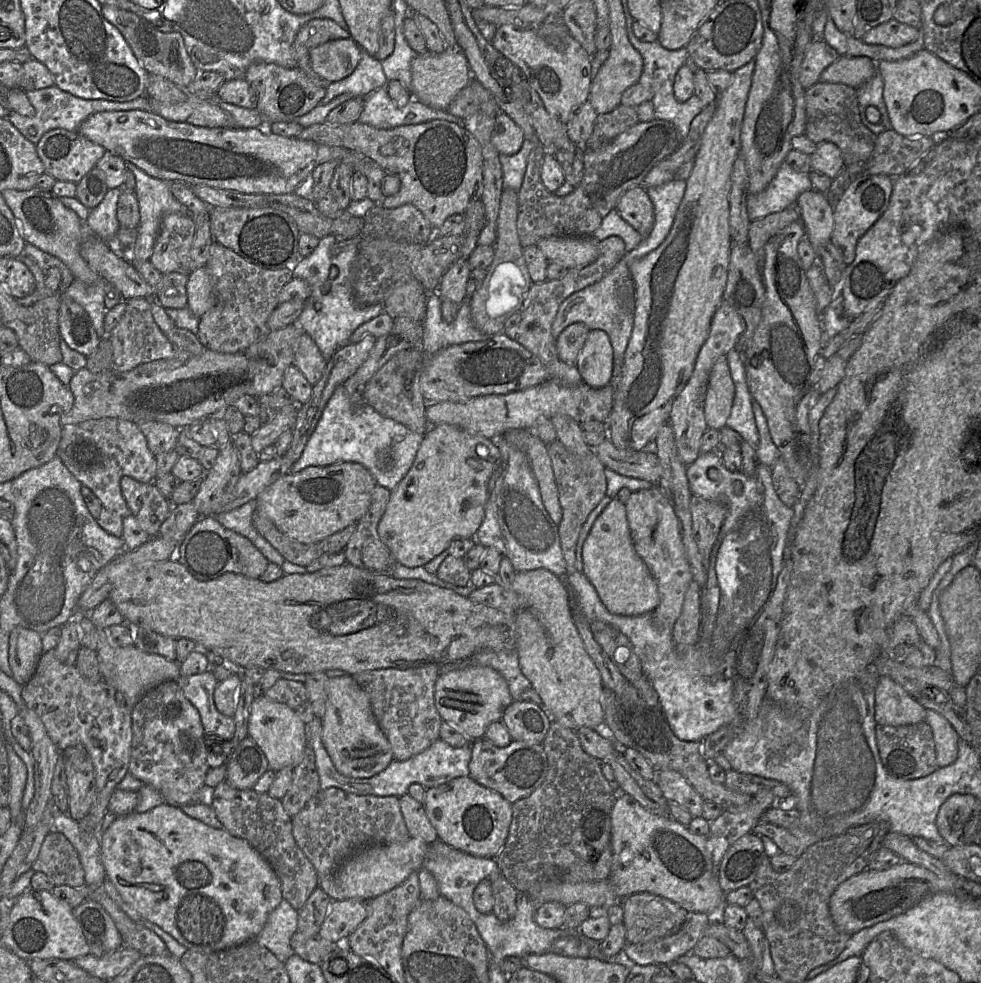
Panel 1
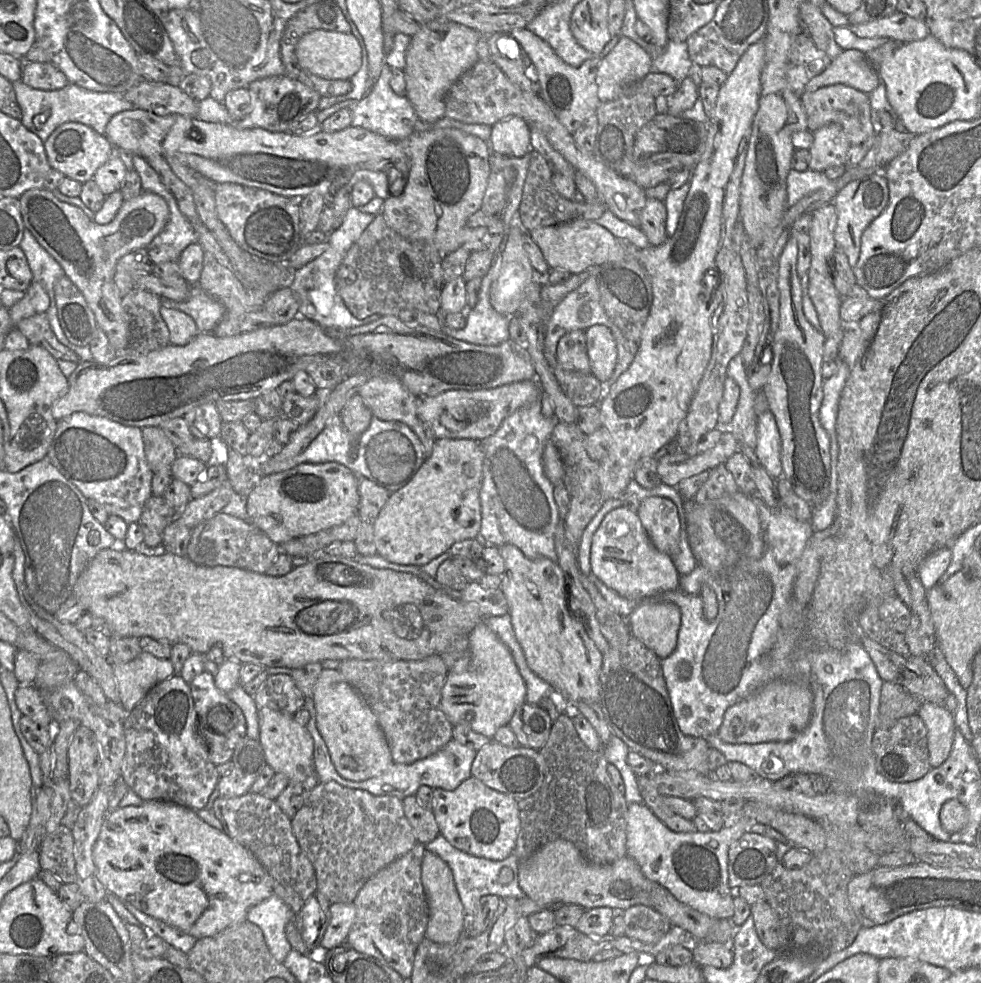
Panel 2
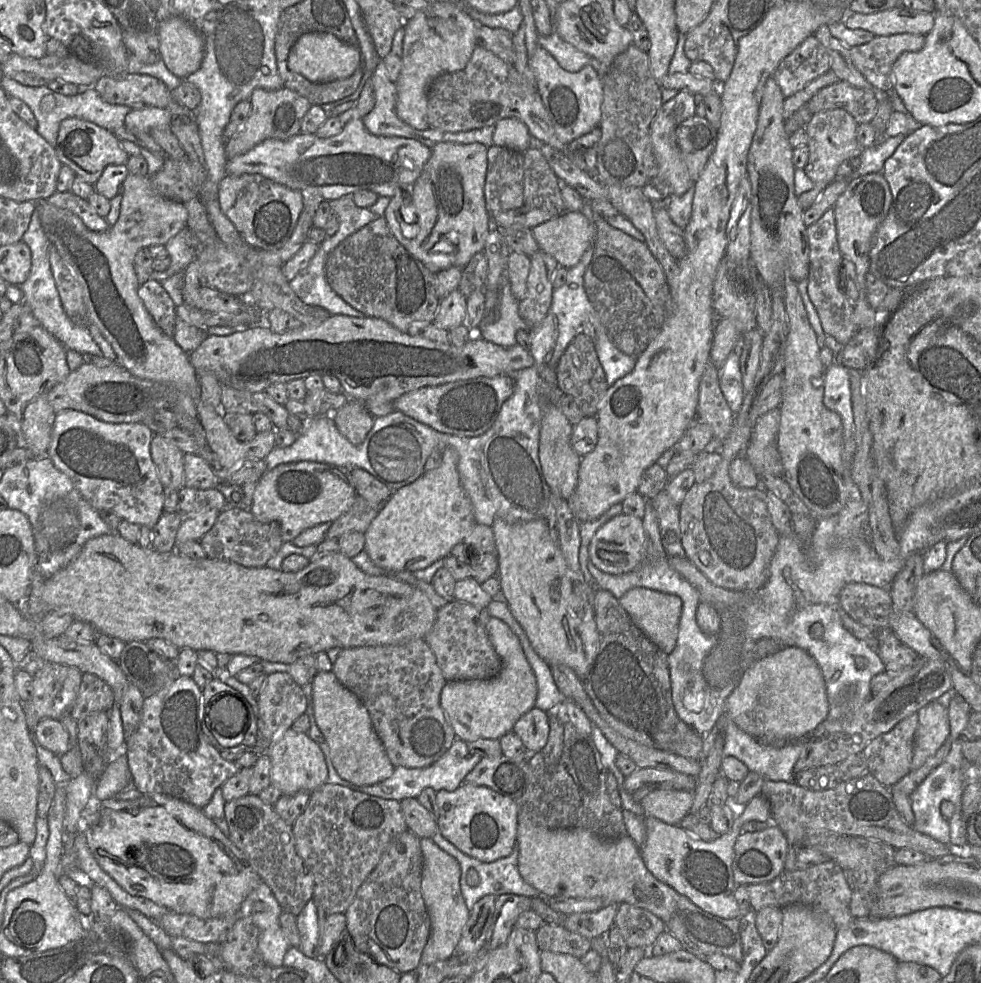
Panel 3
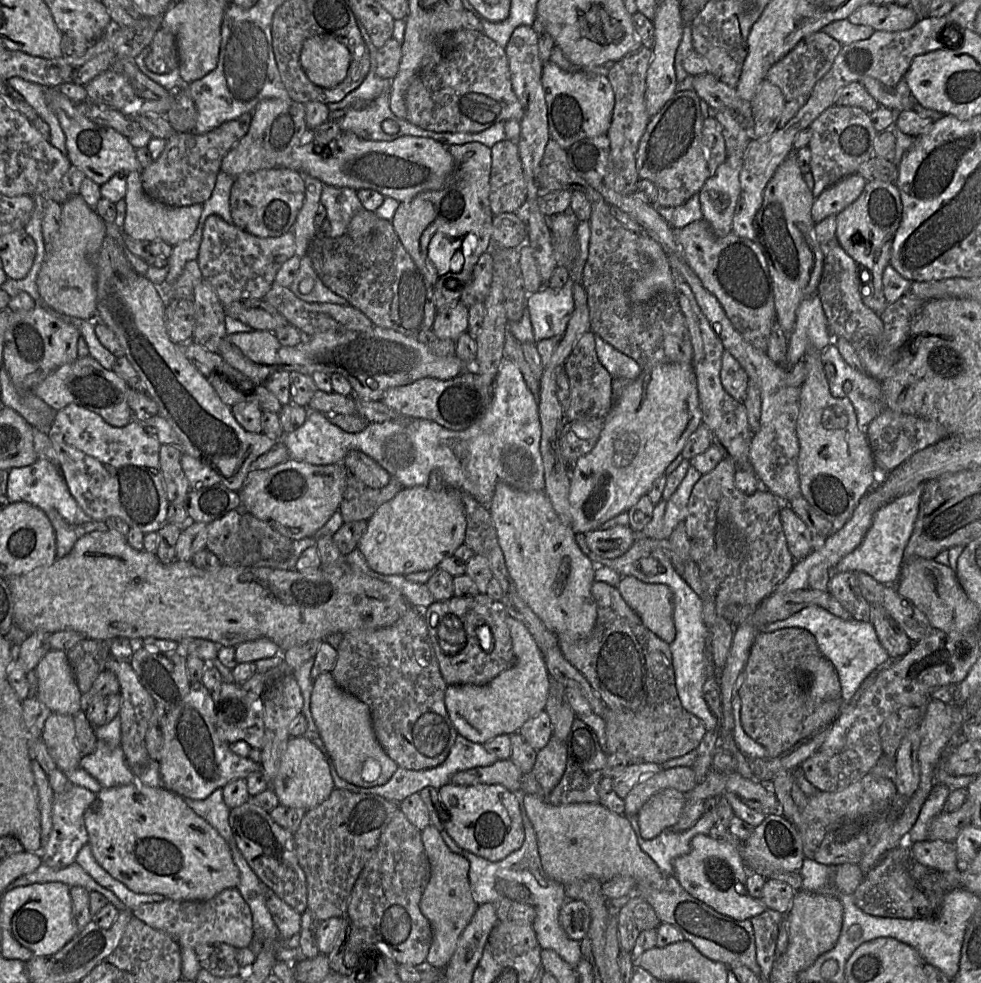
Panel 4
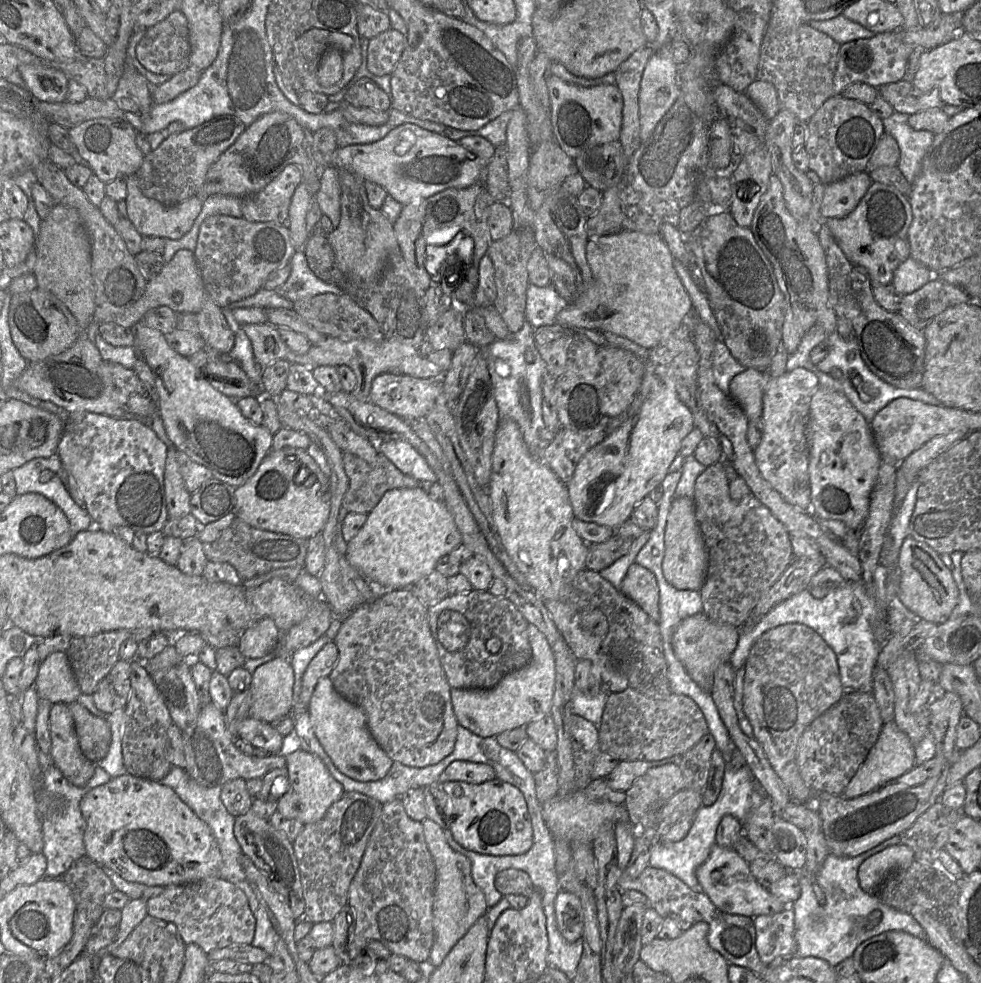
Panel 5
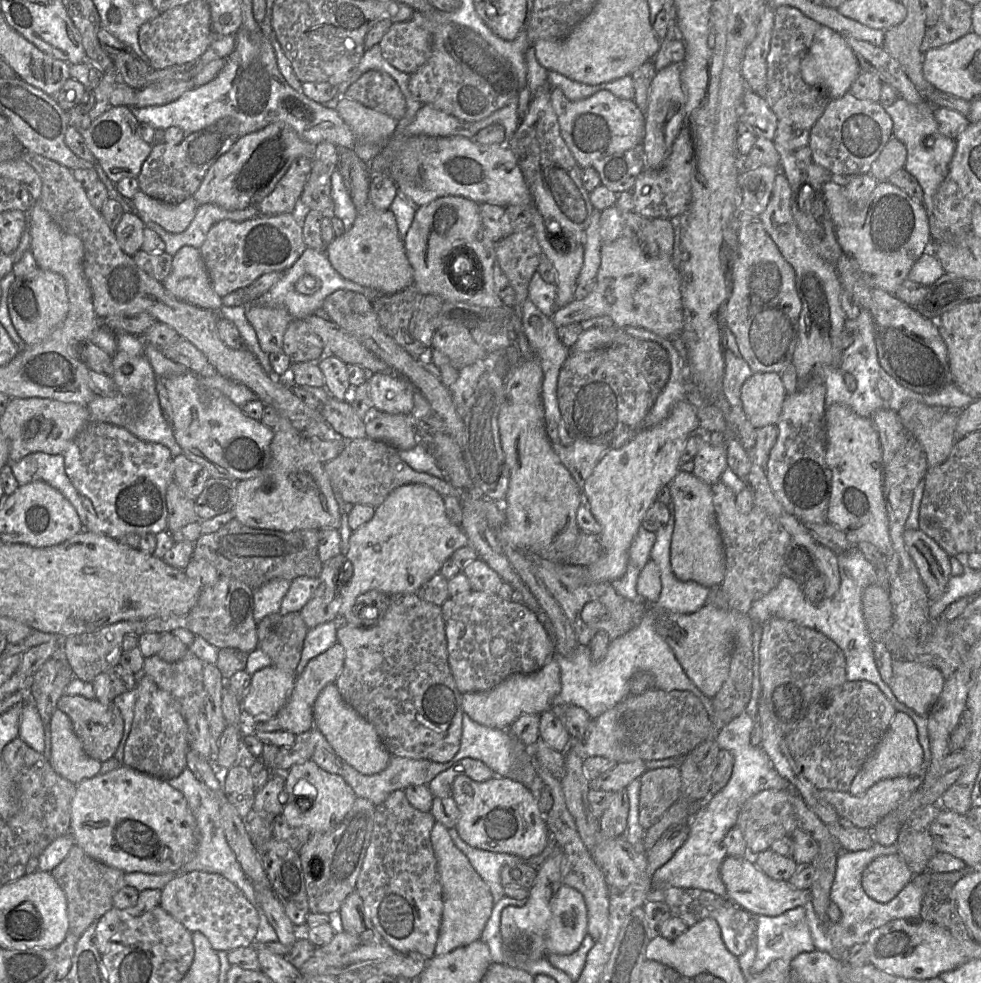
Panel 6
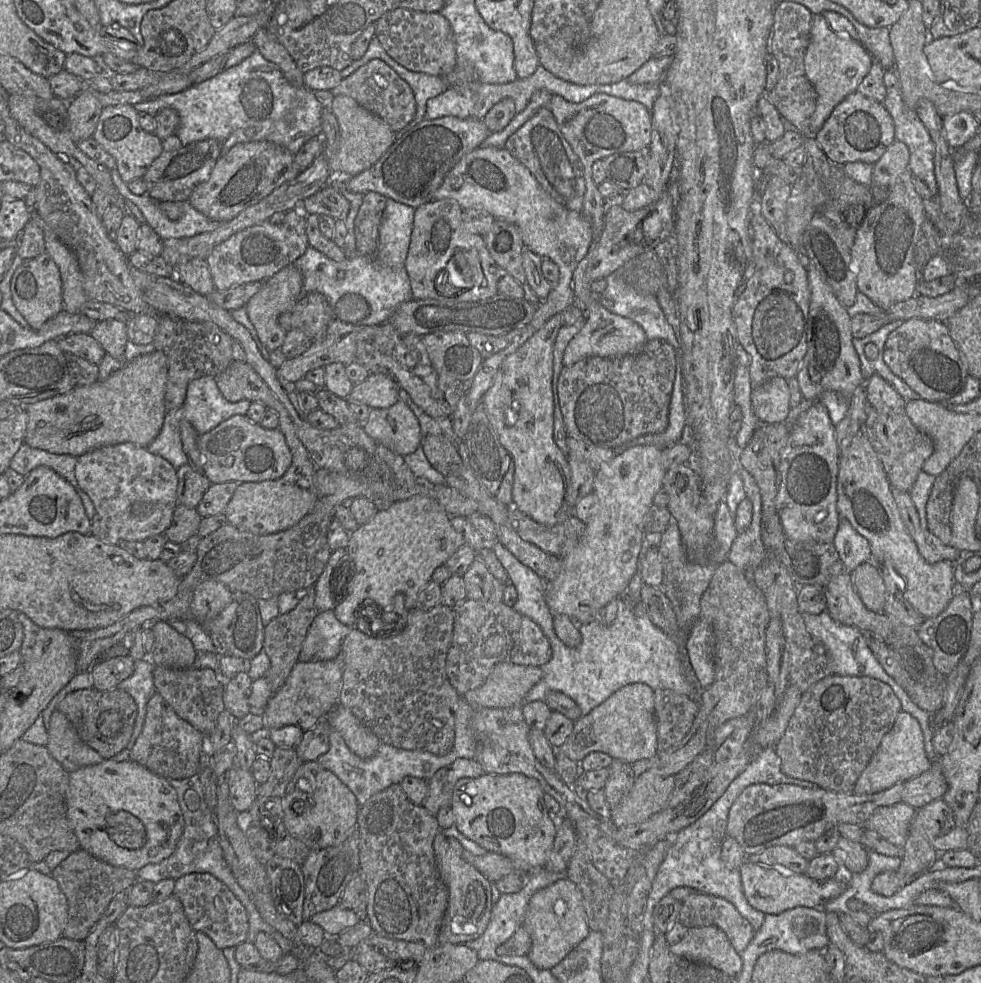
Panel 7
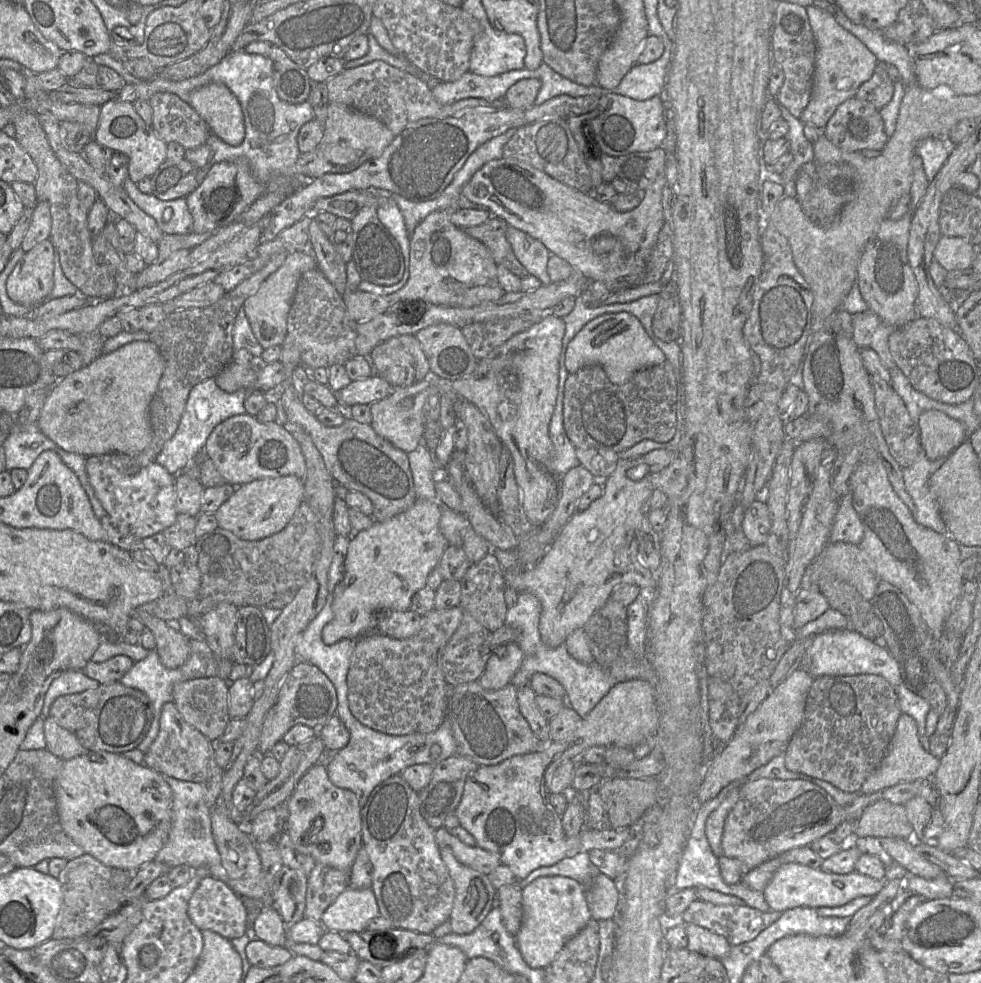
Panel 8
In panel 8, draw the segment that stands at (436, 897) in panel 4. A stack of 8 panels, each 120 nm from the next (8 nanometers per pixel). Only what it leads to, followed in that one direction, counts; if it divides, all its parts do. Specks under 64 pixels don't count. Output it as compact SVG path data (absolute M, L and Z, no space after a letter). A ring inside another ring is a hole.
M440 848L440 856L455 886L453 908L448 919L451 932L469 934L492 910L497 890L487 875L460 863L449 848Z

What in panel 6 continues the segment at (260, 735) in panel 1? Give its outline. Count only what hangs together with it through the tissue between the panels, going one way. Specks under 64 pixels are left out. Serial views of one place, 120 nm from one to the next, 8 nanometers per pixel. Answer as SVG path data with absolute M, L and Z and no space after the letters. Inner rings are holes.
M314 761L292 766L285 773L287 801L282 816L291 827L307 828L311 834L336 827L352 808L357 796L344 779L320 768Z

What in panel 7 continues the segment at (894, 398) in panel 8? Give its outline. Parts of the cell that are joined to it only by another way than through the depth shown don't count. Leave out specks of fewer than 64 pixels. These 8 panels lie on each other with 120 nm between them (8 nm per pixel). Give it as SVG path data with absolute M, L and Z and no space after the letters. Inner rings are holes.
M869 406L865 433L883 463L891 488L910 492L925 461L933 453L932 439L912 423L905 408L882 413Z

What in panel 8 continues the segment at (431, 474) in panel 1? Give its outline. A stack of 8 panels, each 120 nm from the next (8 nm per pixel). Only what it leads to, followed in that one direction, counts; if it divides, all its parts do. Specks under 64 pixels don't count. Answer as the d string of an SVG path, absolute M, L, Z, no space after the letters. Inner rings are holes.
M417 498L404 512L385 521L375 521L369 528L351 535L344 562L344 576L330 592L334 617L322 630L322 640L332 645L342 639L358 639L376 632L379 614L392 610L407 611L412 597L427 585L429 573L439 565L445 549L449 546L440 531L442 506L436 500Z

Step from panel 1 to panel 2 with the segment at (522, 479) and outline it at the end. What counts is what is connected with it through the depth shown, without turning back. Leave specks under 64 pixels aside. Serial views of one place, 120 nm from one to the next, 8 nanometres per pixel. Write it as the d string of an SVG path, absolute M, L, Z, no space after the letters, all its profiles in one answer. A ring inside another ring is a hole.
M541 400L536 401L528 407L521 408L506 419L503 420L502 424L498 430L492 436L481 441L483 451L484 451L484 462L483 462L483 476L482 476L482 486L480 489L480 502L481 502L481 526L479 538L486 544L495 547L500 547L505 544L511 544L516 546L522 551L522 553L529 559L538 558L548 558L554 562L557 562L557 554L555 551L555 531L561 518L558 513L557 504L554 499L553 489L554 486L549 481L544 473L542 455L544 451L545 444L550 440L551 433L559 421L554 417L547 418L541 412Z

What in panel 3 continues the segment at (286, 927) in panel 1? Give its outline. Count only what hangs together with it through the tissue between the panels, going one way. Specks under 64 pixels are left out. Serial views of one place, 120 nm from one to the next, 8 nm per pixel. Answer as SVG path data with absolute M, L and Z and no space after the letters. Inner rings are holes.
M264 882L249 893L239 910L239 918L251 920L258 928L258 951L262 960L271 967L283 965L283 958L290 947L279 923L282 912L283 909Z

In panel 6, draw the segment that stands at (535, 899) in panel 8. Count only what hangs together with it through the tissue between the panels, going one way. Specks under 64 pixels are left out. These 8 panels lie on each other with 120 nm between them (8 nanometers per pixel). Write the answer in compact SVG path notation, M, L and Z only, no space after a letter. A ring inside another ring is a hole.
M561 884L552 902L546 955L574 953L587 935L587 909L582 894Z

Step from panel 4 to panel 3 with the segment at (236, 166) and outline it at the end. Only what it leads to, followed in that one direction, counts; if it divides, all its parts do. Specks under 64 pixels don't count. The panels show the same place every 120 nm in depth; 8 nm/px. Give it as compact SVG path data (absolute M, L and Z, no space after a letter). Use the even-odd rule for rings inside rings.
M286 87L273 91L256 88L251 94L250 103L248 119L226 143L227 160L245 154L267 139L286 140L300 134L302 120L312 106L308 99Z

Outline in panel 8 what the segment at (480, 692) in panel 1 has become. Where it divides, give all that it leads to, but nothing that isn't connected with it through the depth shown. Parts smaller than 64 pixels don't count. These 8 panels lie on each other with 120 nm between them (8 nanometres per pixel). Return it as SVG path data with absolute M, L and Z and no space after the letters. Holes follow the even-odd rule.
M515 642L498 646L479 679L480 685L488 690L499 690L510 684L523 658L523 651Z

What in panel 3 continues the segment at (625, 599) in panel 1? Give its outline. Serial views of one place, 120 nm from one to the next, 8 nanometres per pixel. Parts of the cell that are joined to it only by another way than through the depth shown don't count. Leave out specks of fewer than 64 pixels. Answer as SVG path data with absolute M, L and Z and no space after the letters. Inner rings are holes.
M621 513L602 525L592 537L589 559L601 571L612 575L628 573L642 564L646 557L647 538L643 519Z

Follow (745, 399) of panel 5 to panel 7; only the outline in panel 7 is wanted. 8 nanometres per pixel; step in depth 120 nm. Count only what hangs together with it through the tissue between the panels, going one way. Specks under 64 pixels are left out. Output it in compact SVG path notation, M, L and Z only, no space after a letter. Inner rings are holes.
M774 377L751 392L752 409L761 424L785 422L790 406L790 389L783 377Z

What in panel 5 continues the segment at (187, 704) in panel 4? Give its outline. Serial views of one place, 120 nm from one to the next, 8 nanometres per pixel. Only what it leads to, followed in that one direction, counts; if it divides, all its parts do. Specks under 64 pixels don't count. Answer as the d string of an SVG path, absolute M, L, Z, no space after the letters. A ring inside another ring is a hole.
M212 702L203 704L197 720L182 730L182 739L184 769L191 778L206 787L223 786L236 778L263 778L273 769L286 767L285 755L281 753L271 753L269 757L260 758L241 752L234 744L234 736L226 727L225 713Z

